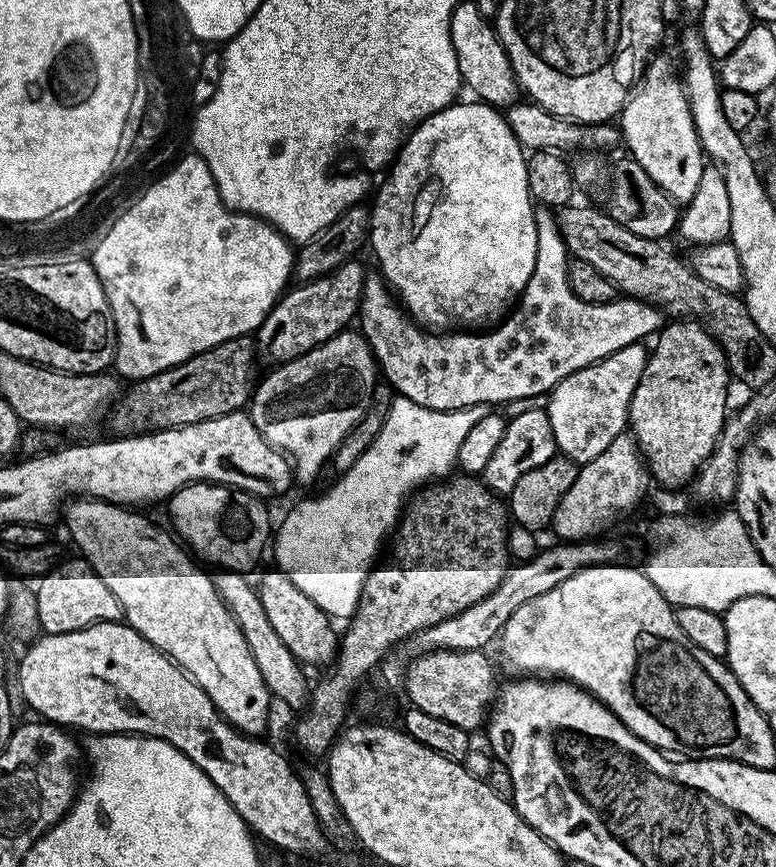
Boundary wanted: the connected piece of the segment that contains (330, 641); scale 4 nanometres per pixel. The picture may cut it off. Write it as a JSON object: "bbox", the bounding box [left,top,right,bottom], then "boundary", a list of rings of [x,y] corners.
{"bbox":[258,570,338,665],"boundary":[[[279,570],[264,572],[258,580],[258,591],[262,607],[266,610],[266,618],[270,618],[270,626],[274,626],[278,638],[286,642],[286,650],[294,654],[294,658],[300,661],[301,665],[328,664],[331,665],[338,655],[338,632],[332,629],[329,613],[320,609],[317,604],[294,582],[290,582],[288,575]]]}

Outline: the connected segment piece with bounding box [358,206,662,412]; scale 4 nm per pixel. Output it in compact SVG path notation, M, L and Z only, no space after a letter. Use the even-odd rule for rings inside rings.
M543 206L536 208L536 229L538 254L534 274L530 274L530 282L526 282L510 315L503 322L497 323L493 332L485 331L481 334L476 330L425 330L404 311L397 297L379 275L365 275L364 289L360 295L358 328L372 347L379 375L399 395L405 396L410 402L418 402L418 406L443 412L472 408L475 404L508 406L514 400L528 402L531 401L531 396L543 397L551 393L559 380L565 380L567 376L586 366L597 364L602 358L622 350L622 346L647 341L647 336L655 337L659 333L662 313L653 304L631 298L617 298L608 304L582 302L582 298L574 294L568 281L570 253L560 239L560 225L554 219L553 213Z

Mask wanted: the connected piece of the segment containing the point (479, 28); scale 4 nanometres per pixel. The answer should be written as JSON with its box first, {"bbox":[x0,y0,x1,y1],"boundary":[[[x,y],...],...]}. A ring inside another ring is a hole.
{"bbox":[452,2,522,110],"boundary":[[[462,2],[452,15],[452,41],[458,58],[458,70],[465,89],[473,92],[477,101],[507,110],[521,99],[522,89],[510,66],[510,58],[489,17],[482,15],[475,3]]]}

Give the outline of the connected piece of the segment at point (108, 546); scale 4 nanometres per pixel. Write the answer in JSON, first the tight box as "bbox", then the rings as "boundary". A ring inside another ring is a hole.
{"bbox":[67,498,270,737],"boundary":[[[76,498],[67,508],[68,532],[80,547],[79,555],[102,578],[102,582],[110,586],[110,594],[118,598],[126,623],[138,630],[138,634],[142,634],[159,652],[165,652],[172,663],[180,665],[189,678],[202,686],[210,702],[214,702],[220,715],[233,728],[245,736],[263,737],[263,732],[268,728],[270,693],[254,662],[254,654],[250,654],[250,646],[246,646],[246,638],[238,622],[234,622],[230,610],[218,594],[213,577],[188,561],[189,553],[177,543],[171,531],[163,532],[154,521],[139,516],[136,513],[139,511],[131,507],[107,504],[105,500]]]}

